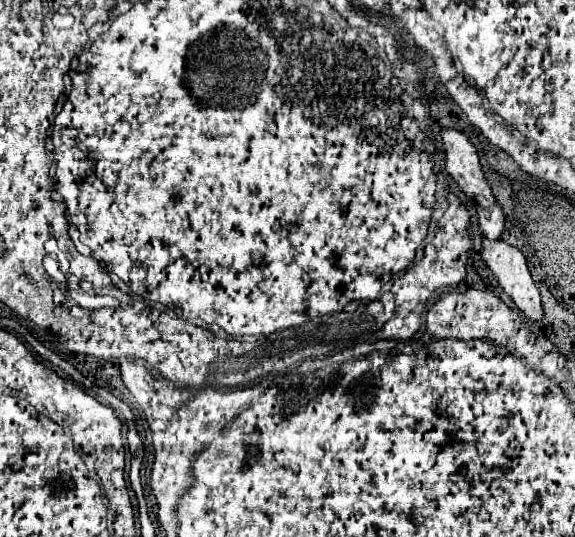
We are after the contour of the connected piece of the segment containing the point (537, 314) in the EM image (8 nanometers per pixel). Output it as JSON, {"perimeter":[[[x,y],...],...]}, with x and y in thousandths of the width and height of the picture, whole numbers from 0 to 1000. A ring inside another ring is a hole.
{"perimeter":[[[840,443],[837,477],[843,492],[857,503],[857,510],[868,518],[871,536],[896,559],[896,566],[913,581],[913,588],[923,596],[941,596],[944,574],[937,540],[927,533],[910,473],[875,447]]]}

